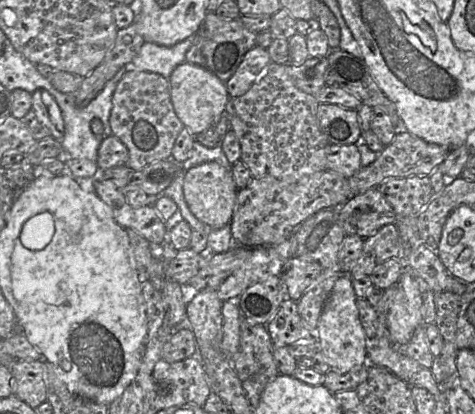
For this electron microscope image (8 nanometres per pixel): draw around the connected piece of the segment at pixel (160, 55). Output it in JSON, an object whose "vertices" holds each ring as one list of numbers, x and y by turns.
{"vertices":[[190,36,173,46,145,42,131,61,131,66,134,69,157,73,169,79,173,70,185,61,186,52,193,40,194,36]]}

